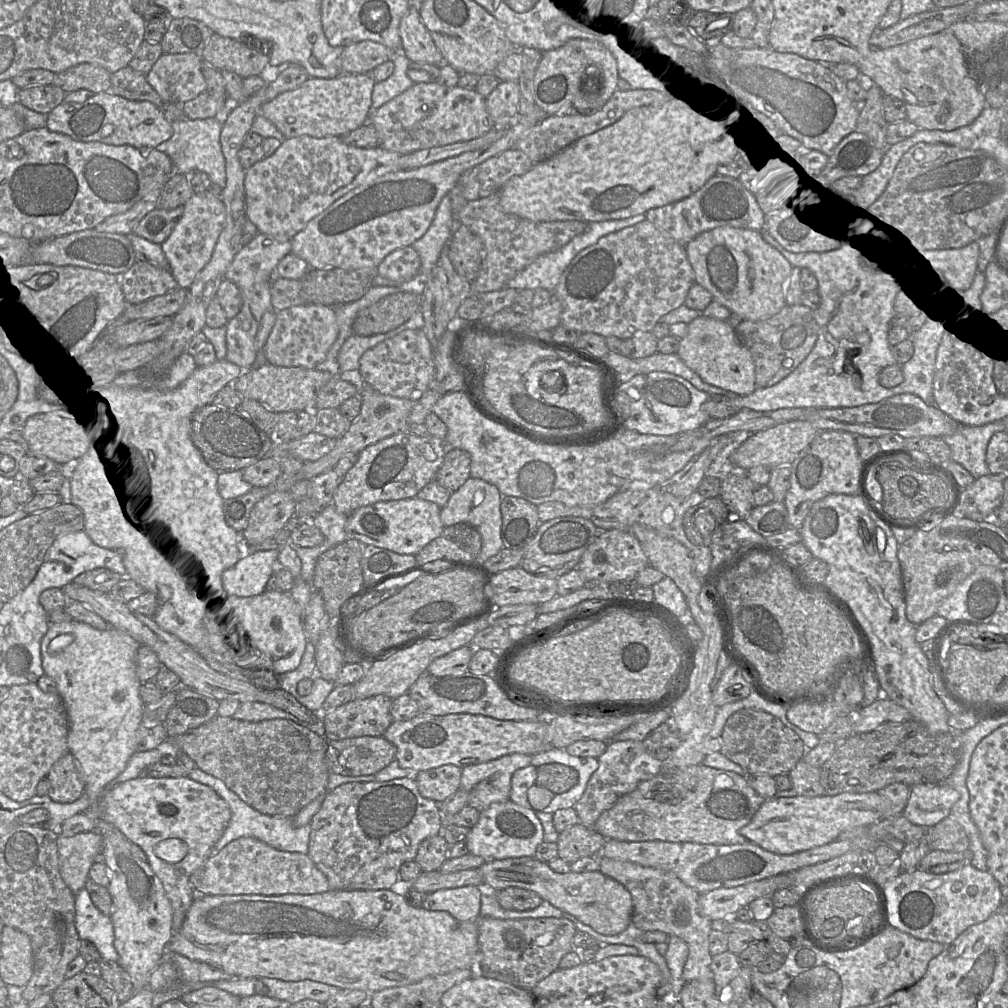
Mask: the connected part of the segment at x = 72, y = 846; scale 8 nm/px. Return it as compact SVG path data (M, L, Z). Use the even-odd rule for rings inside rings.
M97 831L82 832L72 837L58 836L59 870L68 888L76 894L84 888L91 866L102 861L103 838Z

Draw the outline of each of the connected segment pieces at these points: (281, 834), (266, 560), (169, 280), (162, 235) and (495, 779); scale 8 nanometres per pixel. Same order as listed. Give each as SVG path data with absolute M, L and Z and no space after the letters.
M195 767L192 769L192 771L188 769L187 773L189 774L188 777L190 779L211 787L221 798L227 802L231 810L230 821L223 834L215 844L213 848L213 854L219 852L230 842L243 837L256 838L280 851L299 852L302 854L308 853L311 830L310 825L296 827L292 823L292 817L281 815L270 816L258 812L243 802L239 796L231 791L222 780L200 770L199 768Z
M279 550L251 552L223 575L223 587L228 595L253 597L266 590L271 577L281 567L278 563Z
M136 261L121 274L119 281L128 305L142 303L178 288L169 270L141 261Z
M182 206L171 210L155 208L140 220L133 233L149 242L161 244L169 237L182 213Z
M512 753L462 768L461 786L469 794L469 804L479 812L492 803L509 800L515 771L531 765L532 756Z

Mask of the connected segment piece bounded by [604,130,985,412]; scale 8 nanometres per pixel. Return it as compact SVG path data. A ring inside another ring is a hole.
M917 130L909 138L890 146L883 154L881 164L872 173L863 177L857 184L857 192L853 195L853 201L858 208L858 222L848 232L848 241L840 250L834 252L803 252L794 253L782 249L781 253L791 263L793 267L808 268L818 280L817 292L821 301L814 310L814 316L819 326L818 338L810 354L806 359L787 377L777 384L756 388L749 395L739 395L734 392L710 385L704 382L698 374L691 370L677 354L655 354L644 358L627 358L621 354L609 352L604 359L617 372L620 383L628 381L638 374L648 374L651 372L668 372L689 381L698 390L711 394L726 396L735 405L737 412L743 408L753 411L775 411L783 408L850 408L865 404L880 402L894 395L909 393L921 398L926 404L934 404L933 383L935 373L935 363L937 350L946 331L956 323L981 315L980 295L985 285L983 272L977 271L977 261L979 257L979 246L977 242L972 242L962 248L952 249L938 253L924 253L919 251L906 251L889 249L868 236L864 229L866 217L870 209L879 201L882 194L891 180L895 168L902 156L914 145L925 144L924 135L928 130ZM871 251L886 251L890 254L890 264L885 270L872 272L866 267L866 255ZM921 274L936 274L945 283L951 292L947 304L940 310L925 315L925 323L917 332L909 334L914 348L912 358L901 366L903 372L903 382L893 388L884 388L879 383L879 373L885 367L896 364L892 354L891 346L888 343L889 322L895 315L893 309L894 299L899 289L910 279Z

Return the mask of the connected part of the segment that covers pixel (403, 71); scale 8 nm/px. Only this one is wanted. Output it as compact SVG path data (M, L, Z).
M393 52L392 62L394 63L393 73L386 80L376 82L373 87L370 115L414 84L407 76L407 68L411 62L405 54Z

